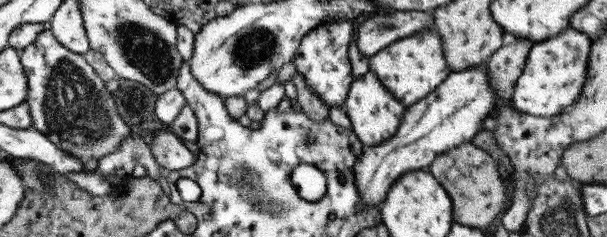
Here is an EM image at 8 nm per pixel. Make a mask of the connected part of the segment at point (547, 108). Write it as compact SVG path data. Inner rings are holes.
M567 28L556 36L535 42L515 80L510 100L513 108L530 116L555 116L572 107L585 84L590 45L591 40L586 34L574 28Z

